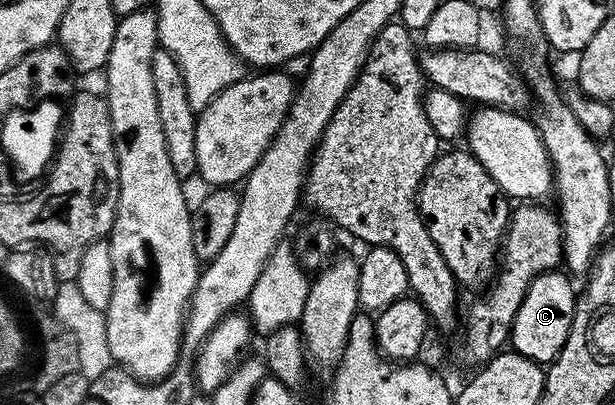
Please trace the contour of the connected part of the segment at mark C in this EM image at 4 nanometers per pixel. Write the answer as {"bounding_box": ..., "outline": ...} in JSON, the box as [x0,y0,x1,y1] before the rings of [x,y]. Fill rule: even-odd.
{"bounding_box":[510,270,577,366],"outline":[[[563,270],[542,272],[529,286],[511,323],[510,347],[540,366],[550,364],[558,356],[561,346],[565,346],[565,338],[569,338],[577,299],[577,288],[571,285],[570,279],[572,277]]]}

